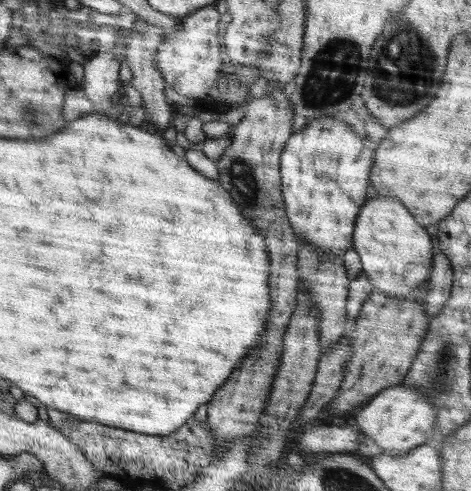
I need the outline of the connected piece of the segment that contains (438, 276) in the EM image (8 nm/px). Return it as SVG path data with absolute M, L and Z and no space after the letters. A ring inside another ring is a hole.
M437 251L433 256L433 263L432 274L424 289L425 313L429 322L437 312L440 312L446 299L450 296L453 283L452 268L450 268L449 260L441 251Z

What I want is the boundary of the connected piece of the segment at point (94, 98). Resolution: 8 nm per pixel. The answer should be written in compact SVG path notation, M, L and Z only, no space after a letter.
M118 39L110 50L95 50L94 55L86 59L83 64L84 78L81 84L86 98L91 100L94 106L94 111L97 113L107 115L113 108L112 95L117 94L118 88L120 88L121 81L118 78L118 72L120 70L120 60L125 56L124 41Z

